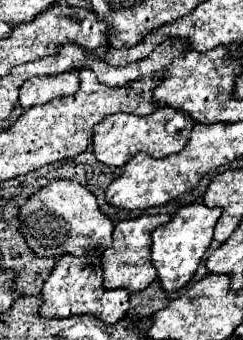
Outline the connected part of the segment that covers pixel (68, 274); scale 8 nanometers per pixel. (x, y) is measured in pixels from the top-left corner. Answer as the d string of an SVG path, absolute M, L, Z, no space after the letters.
M66 254L56 262L50 278L42 288L42 300L44 304L40 306L40 316L44 318L68 318L76 314L92 314L108 324L114 324L128 312L128 292L104 290L100 264L92 264L90 260L72 254Z

